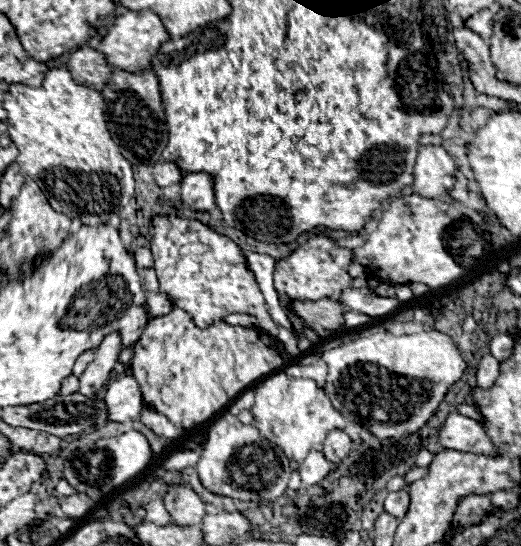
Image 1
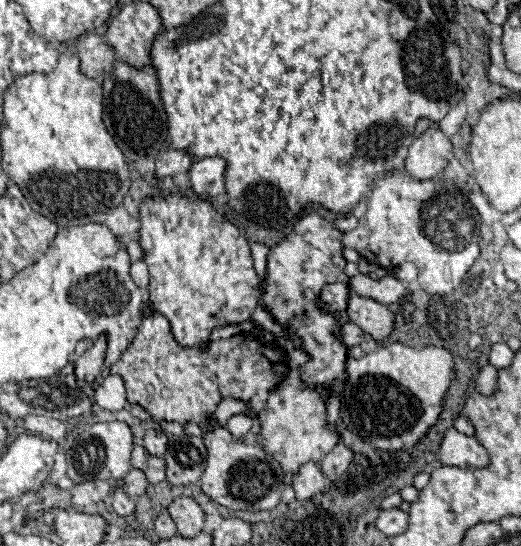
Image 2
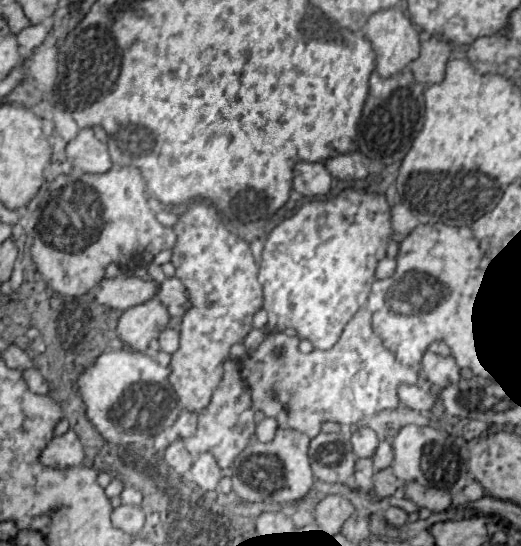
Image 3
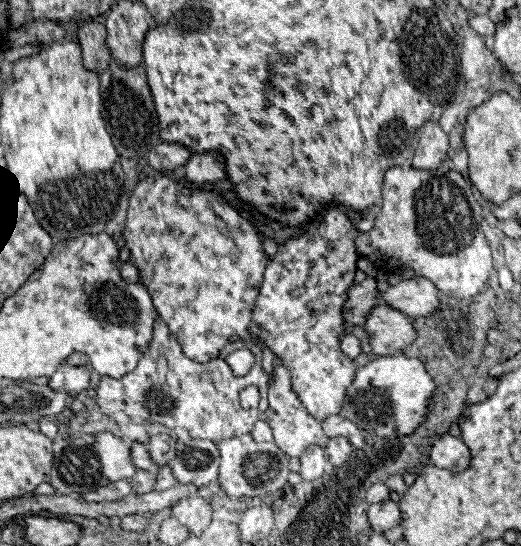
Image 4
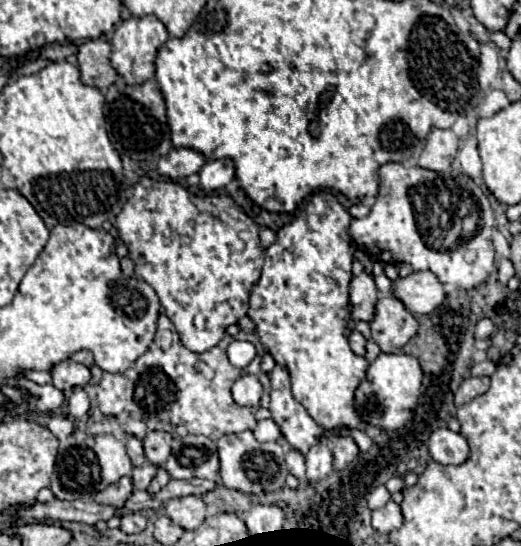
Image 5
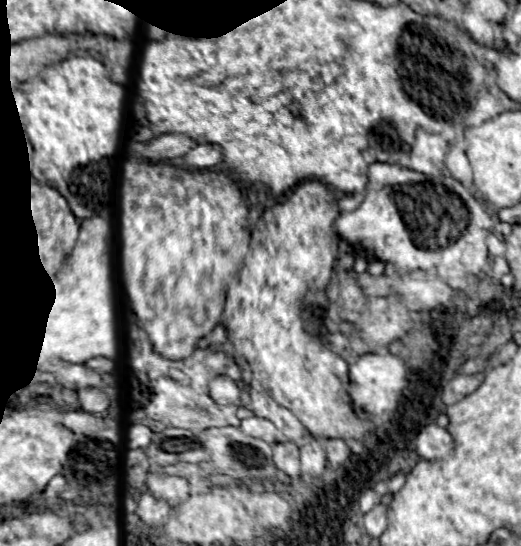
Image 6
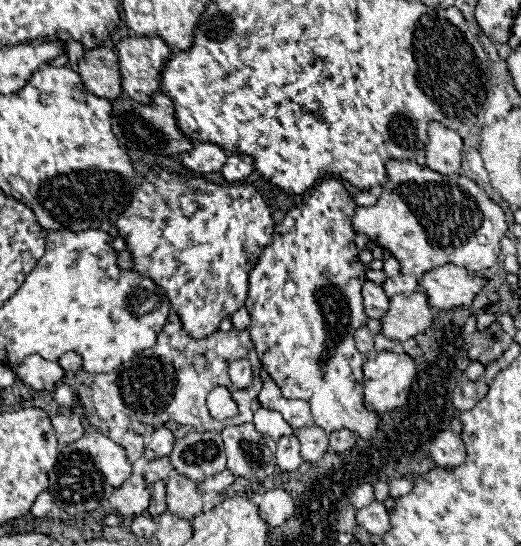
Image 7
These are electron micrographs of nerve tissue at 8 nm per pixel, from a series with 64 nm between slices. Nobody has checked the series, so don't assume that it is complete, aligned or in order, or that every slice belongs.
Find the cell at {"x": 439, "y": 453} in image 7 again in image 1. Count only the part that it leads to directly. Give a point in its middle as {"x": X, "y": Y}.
{"x": 460, "y": 433}

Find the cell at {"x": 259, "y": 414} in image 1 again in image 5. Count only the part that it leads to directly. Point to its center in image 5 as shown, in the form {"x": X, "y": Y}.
{"x": 301, "y": 433}

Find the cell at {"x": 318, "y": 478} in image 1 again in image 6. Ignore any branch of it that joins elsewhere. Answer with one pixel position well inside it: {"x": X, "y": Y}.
{"x": 314, "y": 456}

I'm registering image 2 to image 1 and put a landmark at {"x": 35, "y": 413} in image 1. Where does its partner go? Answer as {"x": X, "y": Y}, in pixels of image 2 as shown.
{"x": 41, "y": 393}

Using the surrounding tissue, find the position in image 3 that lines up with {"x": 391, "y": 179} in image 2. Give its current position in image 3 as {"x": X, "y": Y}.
{"x": 126, "y": 178}

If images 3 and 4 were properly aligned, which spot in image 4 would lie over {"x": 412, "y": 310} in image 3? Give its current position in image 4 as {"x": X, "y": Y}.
{"x": 105, "y": 319}

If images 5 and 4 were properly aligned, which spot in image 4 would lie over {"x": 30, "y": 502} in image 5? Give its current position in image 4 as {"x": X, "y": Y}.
{"x": 29, "y": 498}

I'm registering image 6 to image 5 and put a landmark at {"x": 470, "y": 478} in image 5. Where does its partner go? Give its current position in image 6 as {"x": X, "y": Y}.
{"x": 455, "y": 476}

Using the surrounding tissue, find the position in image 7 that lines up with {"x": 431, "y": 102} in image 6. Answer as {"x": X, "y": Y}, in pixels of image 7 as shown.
{"x": 442, "y": 97}

